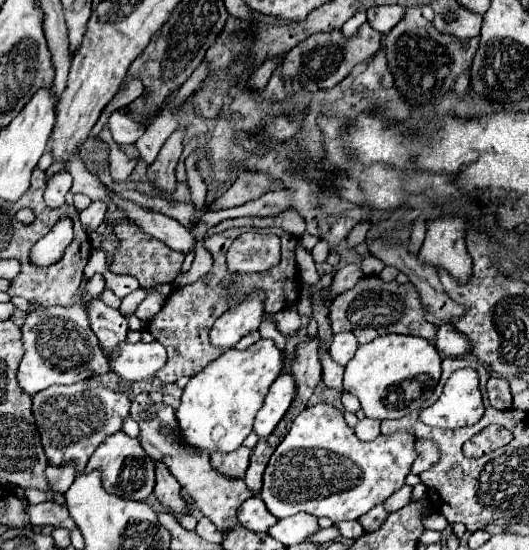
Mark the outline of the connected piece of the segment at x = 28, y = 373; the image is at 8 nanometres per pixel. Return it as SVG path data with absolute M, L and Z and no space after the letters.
M80 305L38 309L26 315L22 325L24 357L18 367L18 385L24 393L36 395L52 385L70 385L108 373L108 359L90 329L88 315Z

